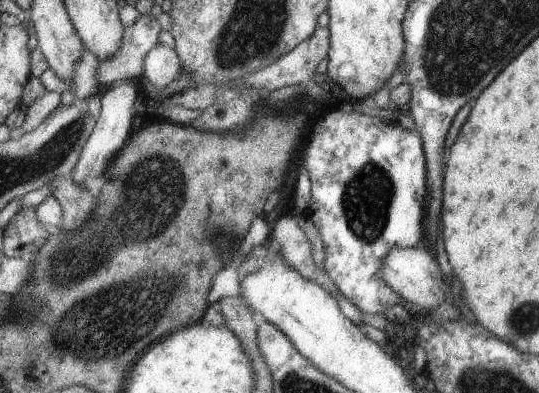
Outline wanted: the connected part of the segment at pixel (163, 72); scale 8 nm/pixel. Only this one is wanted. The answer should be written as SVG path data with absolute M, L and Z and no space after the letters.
M158 44L146 56L143 77L156 87L165 87L175 81L183 64L178 53L169 47Z

